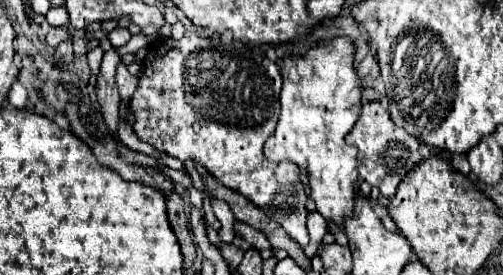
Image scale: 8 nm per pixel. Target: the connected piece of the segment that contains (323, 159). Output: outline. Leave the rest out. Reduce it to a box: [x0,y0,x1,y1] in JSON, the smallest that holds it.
[264,37,362,227]

